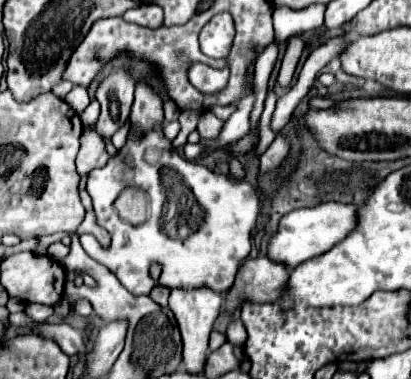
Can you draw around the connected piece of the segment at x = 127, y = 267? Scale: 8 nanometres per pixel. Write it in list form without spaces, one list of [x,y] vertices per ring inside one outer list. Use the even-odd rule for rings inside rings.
[[[161,130],[149,132],[143,138],[129,136],[127,144],[121,148],[121,152],[115,158],[111,158],[103,168],[89,172],[87,192],[93,200],[93,212],[97,216],[97,224],[111,234],[111,246],[103,250],[99,242],[93,240],[93,236],[89,234],[81,234],[79,242],[93,260],[107,266],[119,278],[119,282],[135,296],[149,296],[151,290],[157,286],[165,286],[169,290],[213,288],[213,292],[219,292],[219,294],[227,292],[233,286],[233,280],[241,262],[251,252],[251,232],[257,224],[257,218],[261,214],[263,200],[265,200],[265,194],[259,188],[255,188],[251,182],[235,180],[227,174],[211,172],[201,164],[181,158],[177,150],[171,146],[171,142],[163,138]],[[123,188],[139,188],[149,194],[151,216],[143,224],[137,224],[137,226],[115,224],[113,202],[117,200]],[[151,262],[159,262],[163,266],[159,280],[149,278]]]

